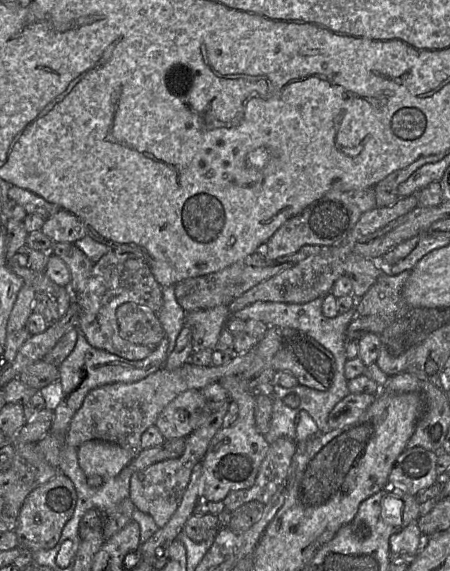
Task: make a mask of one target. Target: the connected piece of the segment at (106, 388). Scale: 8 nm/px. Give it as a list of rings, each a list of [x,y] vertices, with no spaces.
[[[256,346],[243,354],[234,355],[225,365],[199,367],[187,362],[174,370],[161,368],[138,382],[112,383],[97,387],[87,394],[81,407],[72,417],[64,438],[57,438],[49,432],[37,442],[37,446],[45,460],[57,468],[64,444],[78,448],[90,440],[117,444],[135,458],[142,451],[142,434],[150,426],[155,425],[162,410],[174,398],[186,390],[202,390],[209,384],[219,382],[225,376],[241,375],[252,364],[255,356]]]

